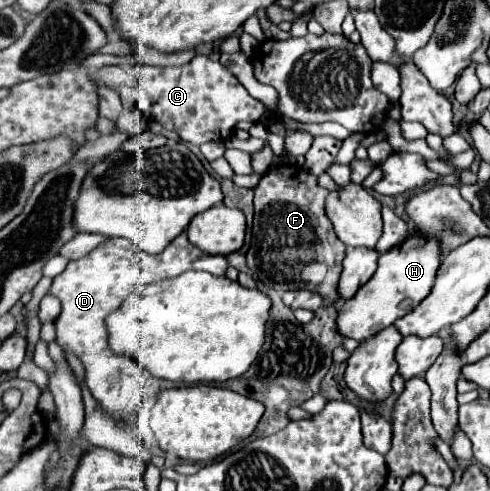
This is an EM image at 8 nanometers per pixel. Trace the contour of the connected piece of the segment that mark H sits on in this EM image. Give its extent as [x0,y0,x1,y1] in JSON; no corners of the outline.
[339,233,441,341]

